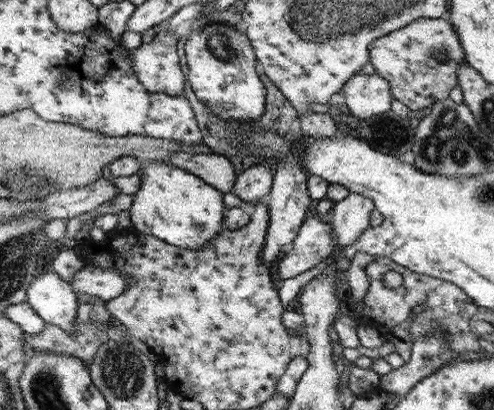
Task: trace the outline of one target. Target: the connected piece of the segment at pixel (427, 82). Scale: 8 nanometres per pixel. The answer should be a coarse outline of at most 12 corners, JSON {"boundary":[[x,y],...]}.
{"boundary":[[446,17],[370,48],[375,74],[412,111],[448,99],[466,61]]}

